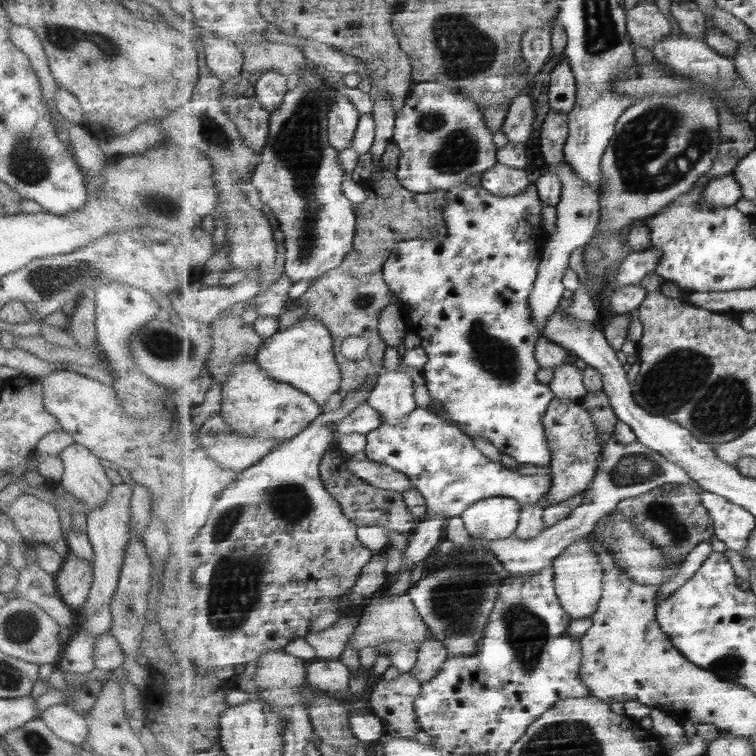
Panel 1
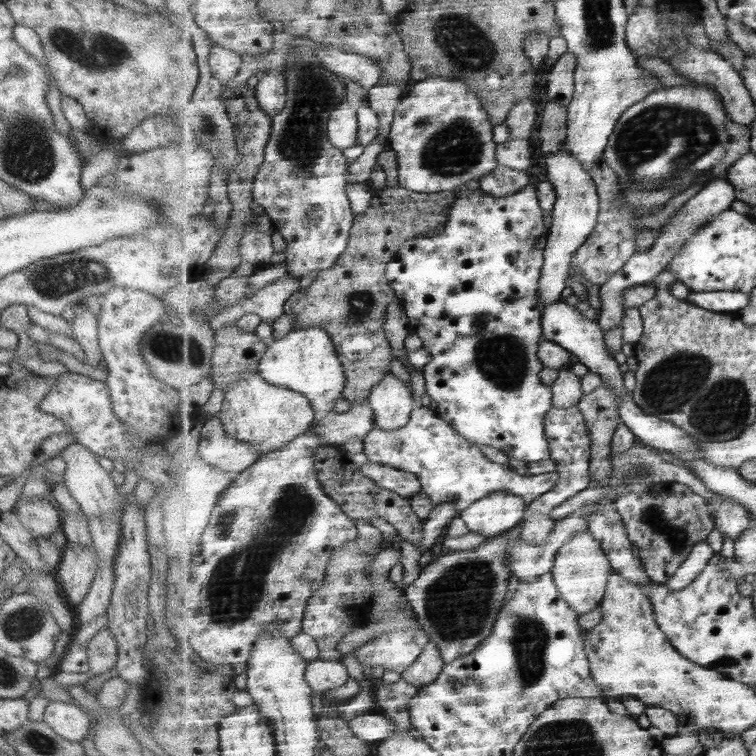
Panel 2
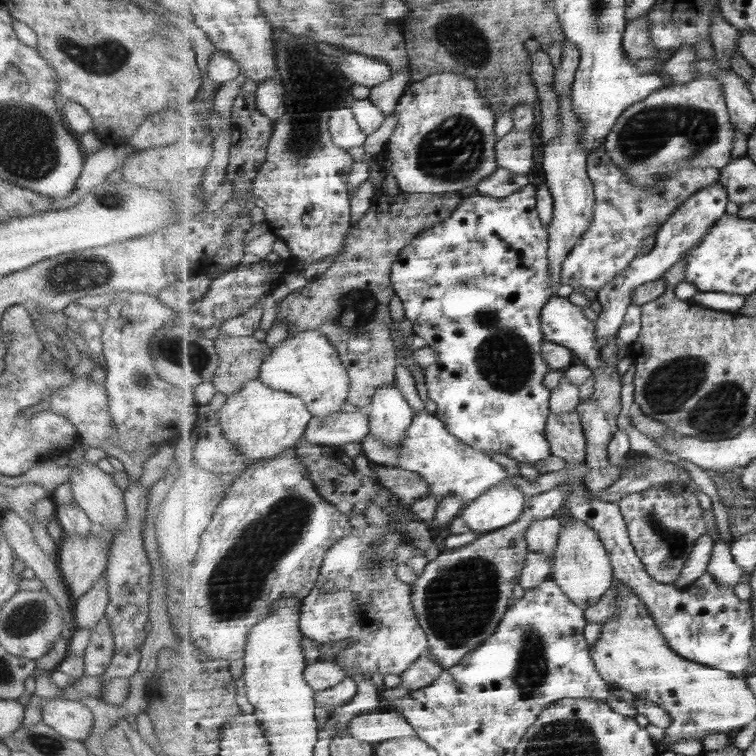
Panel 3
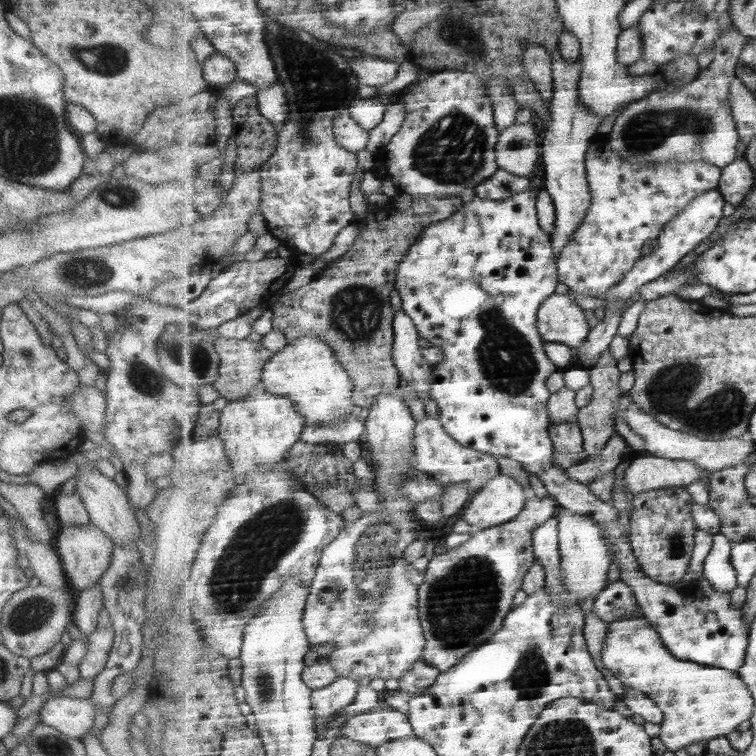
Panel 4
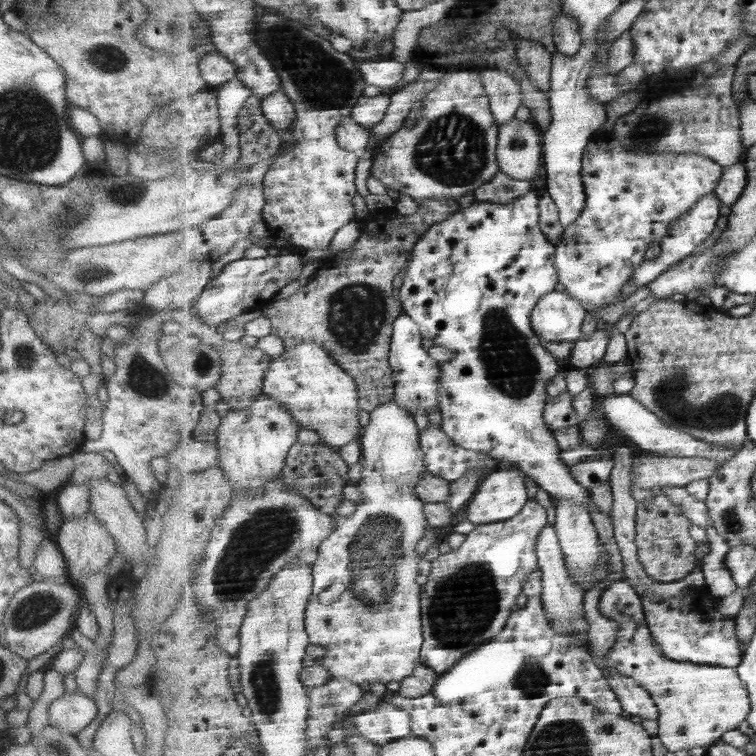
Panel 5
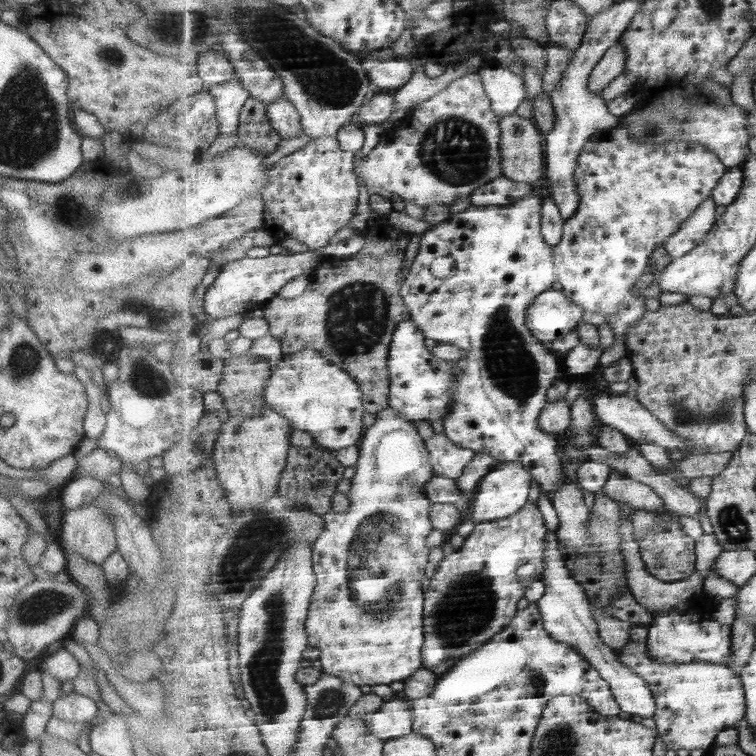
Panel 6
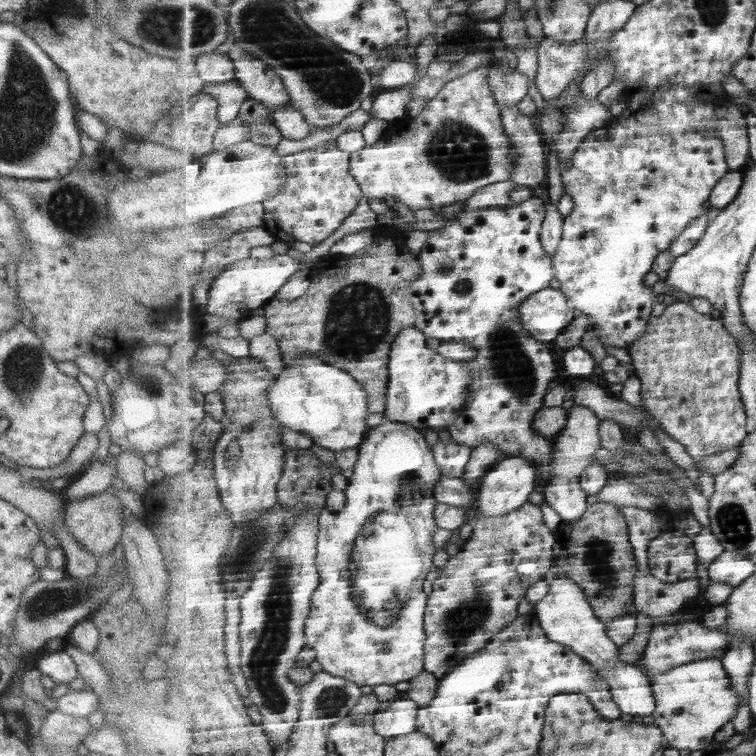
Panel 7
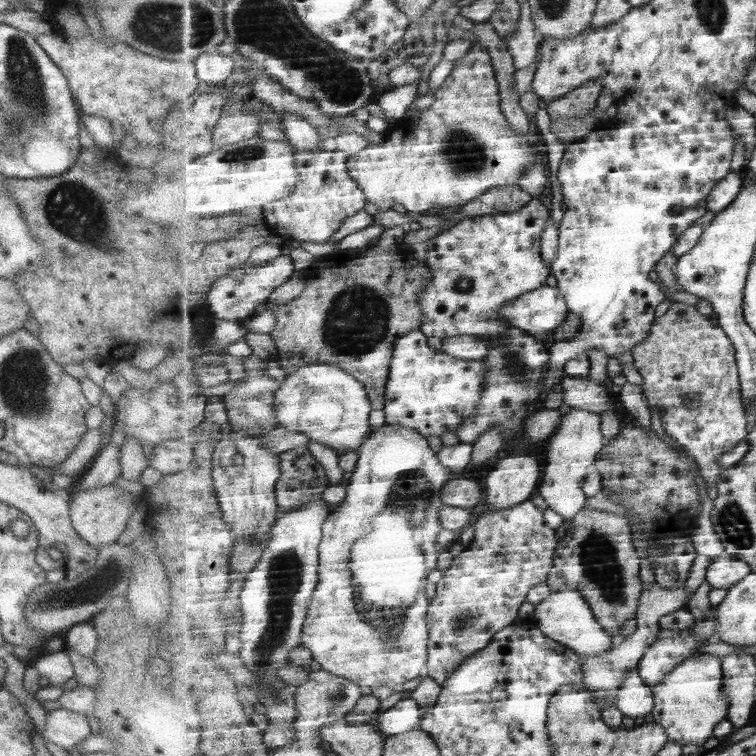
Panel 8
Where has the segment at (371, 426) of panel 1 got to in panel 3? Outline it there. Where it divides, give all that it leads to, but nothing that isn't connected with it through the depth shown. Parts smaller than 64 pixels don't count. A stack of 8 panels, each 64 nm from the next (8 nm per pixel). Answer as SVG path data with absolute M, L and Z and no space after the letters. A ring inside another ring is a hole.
M360 408L353 413L339 412L325 418L313 417L303 441L321 446L363 443L370 434L369 413L368 408Z

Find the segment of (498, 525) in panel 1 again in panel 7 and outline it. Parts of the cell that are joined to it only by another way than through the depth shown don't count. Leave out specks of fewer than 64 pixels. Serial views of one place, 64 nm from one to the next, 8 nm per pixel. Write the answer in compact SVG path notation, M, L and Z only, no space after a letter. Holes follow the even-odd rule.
M523 457L501 458L495 466L481 478L475 504L479 510L477 516L501 516L509 514L514 510L519 510L521 506L529 502L529 496L540 487L541 483L539 481L538 470L529 459Z

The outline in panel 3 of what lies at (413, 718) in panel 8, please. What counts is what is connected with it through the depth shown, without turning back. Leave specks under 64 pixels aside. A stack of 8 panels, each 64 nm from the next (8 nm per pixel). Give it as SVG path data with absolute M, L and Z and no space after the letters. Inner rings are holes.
M386 709L356 716L347 727L351 736L376 746L393 739L417 736L413 725L403 713Z

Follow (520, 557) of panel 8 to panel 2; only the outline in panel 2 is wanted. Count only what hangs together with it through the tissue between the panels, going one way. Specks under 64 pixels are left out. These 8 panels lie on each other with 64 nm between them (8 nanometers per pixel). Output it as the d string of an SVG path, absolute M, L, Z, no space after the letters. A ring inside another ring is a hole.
M579 406L569 409L559 409L553 407L549 415L545 418L546 435L550 444L551 458L556 462L560 474L560 482L548 493L541 495L537 500L528 504L526 516L534 512L550 515L558 506L566 500L575 496L578 492L587 490L591 487L589 476L591 458L591 437L585 417ZM521 524L503 534L487 538L483 545L471 551L454 551L451 554L443 552L429 566L420 571L419 576L404 589L412 612L421 628L430 636L430 642L436 644L443 655L446 664L455 662L458 658L472 653L479 644L493 634L495 622L500 617L503 605L509 597L509 578L514 575L507 558L507 551L514 540L522 538Z

